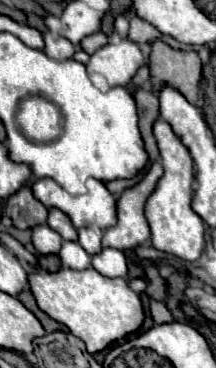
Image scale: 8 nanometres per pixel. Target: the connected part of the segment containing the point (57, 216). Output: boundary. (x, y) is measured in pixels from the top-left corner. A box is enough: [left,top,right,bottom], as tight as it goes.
[47,208,78,240]

